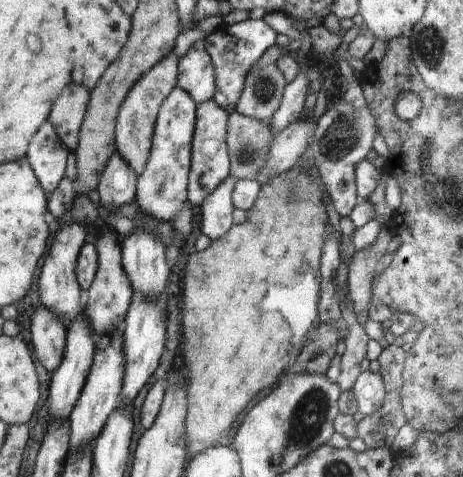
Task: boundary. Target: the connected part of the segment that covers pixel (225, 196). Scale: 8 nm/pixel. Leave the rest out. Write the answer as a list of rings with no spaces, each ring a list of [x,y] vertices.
[[[227,177],[216,187],[201,205],[202,230],[201,233],[216,241],[226,235],[235,224],[233,211],[235,210],[231,195],[236,183],[235,177]]]

